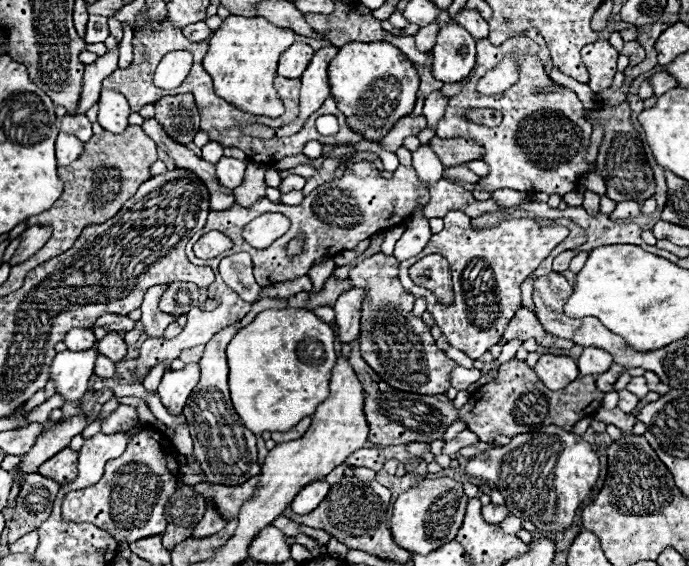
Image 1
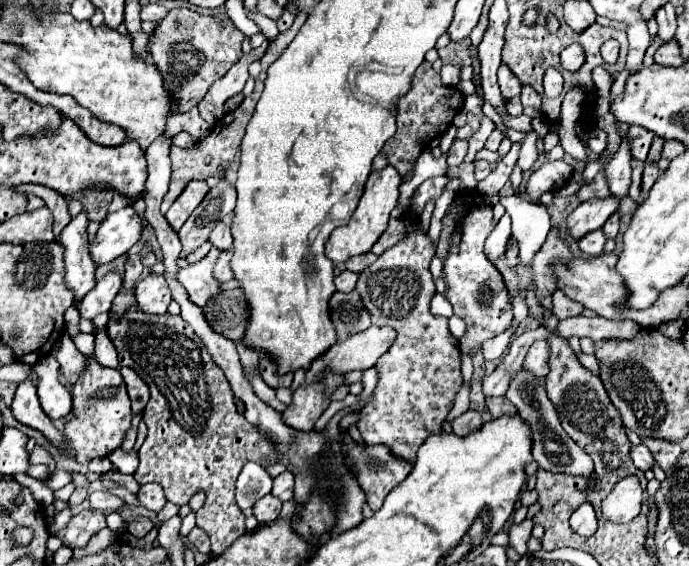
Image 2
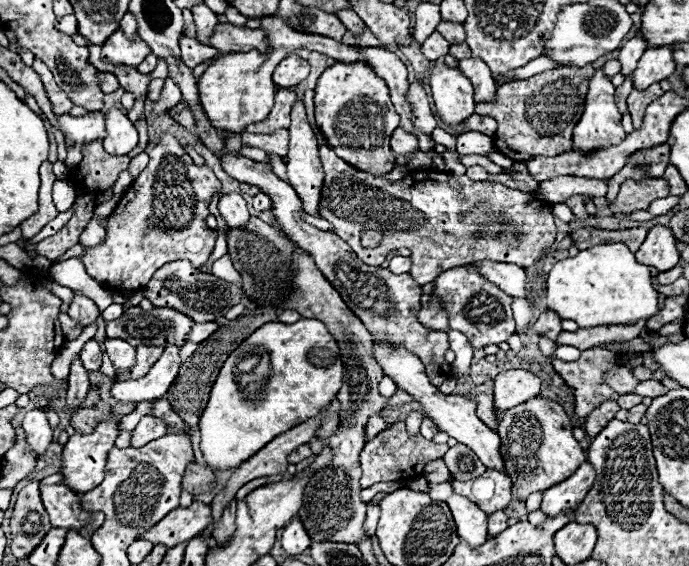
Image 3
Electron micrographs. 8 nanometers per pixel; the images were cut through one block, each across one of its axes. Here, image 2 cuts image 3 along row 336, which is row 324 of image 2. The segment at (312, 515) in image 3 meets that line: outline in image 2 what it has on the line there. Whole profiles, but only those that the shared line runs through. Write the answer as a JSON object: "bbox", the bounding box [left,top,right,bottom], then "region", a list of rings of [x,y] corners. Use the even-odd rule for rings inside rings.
{"bbox":[330,290,370,340],"region":[[[356,290],[342,294],[336,292],[330,300],[330,318],[338,330],[338,340],[346,340],[352,334],[366,330],[370,322],[370,314],[364,308]]]}

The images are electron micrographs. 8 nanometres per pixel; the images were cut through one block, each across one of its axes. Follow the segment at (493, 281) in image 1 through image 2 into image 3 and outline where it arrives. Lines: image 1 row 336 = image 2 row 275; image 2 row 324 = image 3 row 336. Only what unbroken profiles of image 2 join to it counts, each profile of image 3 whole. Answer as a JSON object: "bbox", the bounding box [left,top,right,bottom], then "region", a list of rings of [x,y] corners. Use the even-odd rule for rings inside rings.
{"bbox":[434,266,514,348],"region":[[[460,266],[442,272],[436,280],[434,294],[444,300],[444,310],[448,312],[450,328],[462,332],[472,348],[484,348],[488,344],[506,342],[514,332],[514,318],[512,318],[512,298],[504,294],[498,286],[490,284],[488,280],[480,278],[474,266]]]}

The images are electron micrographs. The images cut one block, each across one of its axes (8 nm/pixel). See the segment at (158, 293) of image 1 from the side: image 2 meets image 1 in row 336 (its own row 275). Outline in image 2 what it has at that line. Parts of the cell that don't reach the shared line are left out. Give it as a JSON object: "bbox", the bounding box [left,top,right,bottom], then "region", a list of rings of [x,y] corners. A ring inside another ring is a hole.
{"bbox":[136,274,172,314],"region":[[[148,274],[142,282],[138,282],[136,298],[140,310],[144,310],[146,314],[164,314],[168,310],[168,304],[172,302],[172,294],[164,276],[156,274]]]}

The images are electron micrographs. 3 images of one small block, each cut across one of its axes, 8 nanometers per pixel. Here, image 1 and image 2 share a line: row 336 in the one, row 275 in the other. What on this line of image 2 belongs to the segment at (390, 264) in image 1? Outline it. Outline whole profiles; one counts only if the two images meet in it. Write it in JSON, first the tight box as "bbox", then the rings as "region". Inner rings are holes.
{"bbox":[356,232,462,464],"region":[[[424,232],[406,234],[396,246],[378,256],[378,260],[358,276],[356,284],[356,290],[372,316],[372,324],[384,324],[398,330],[392,348],[388,350],[388,354],[380,356],[376,364],[380,380],[374,390],[374,400],[360,414],[358,430],[366,444],[384,444],[396,458],[402,458],[410,464],[414,464],[416,460],[418,446],[422,446],[430,434],[442,430],[442,424],[446,422],[446,416],[454,406],[456,392],[462,386],[458,342],[448,330],[448,320],[430,314],[430,300],[436,294],[436,290],[432,290],[430,274],[430,260],[434,258],[434,254],[436,244],[428,238],[428,234]]]}

